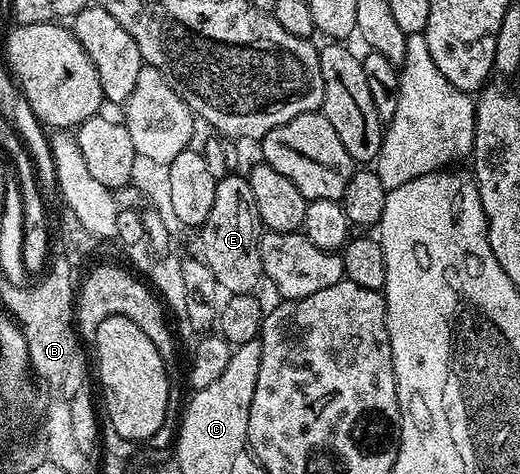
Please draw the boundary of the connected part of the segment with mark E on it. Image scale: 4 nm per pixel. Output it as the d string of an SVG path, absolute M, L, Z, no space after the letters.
M230 174L218 180L215 186L215 203L207 222L201 225L201 252L203 261L217 280L218 289L226 293L252 293L253 287L263 280L263 258L261 257L261 234L263 225L259 210L255 210L255 193L248 179L241 174Z

